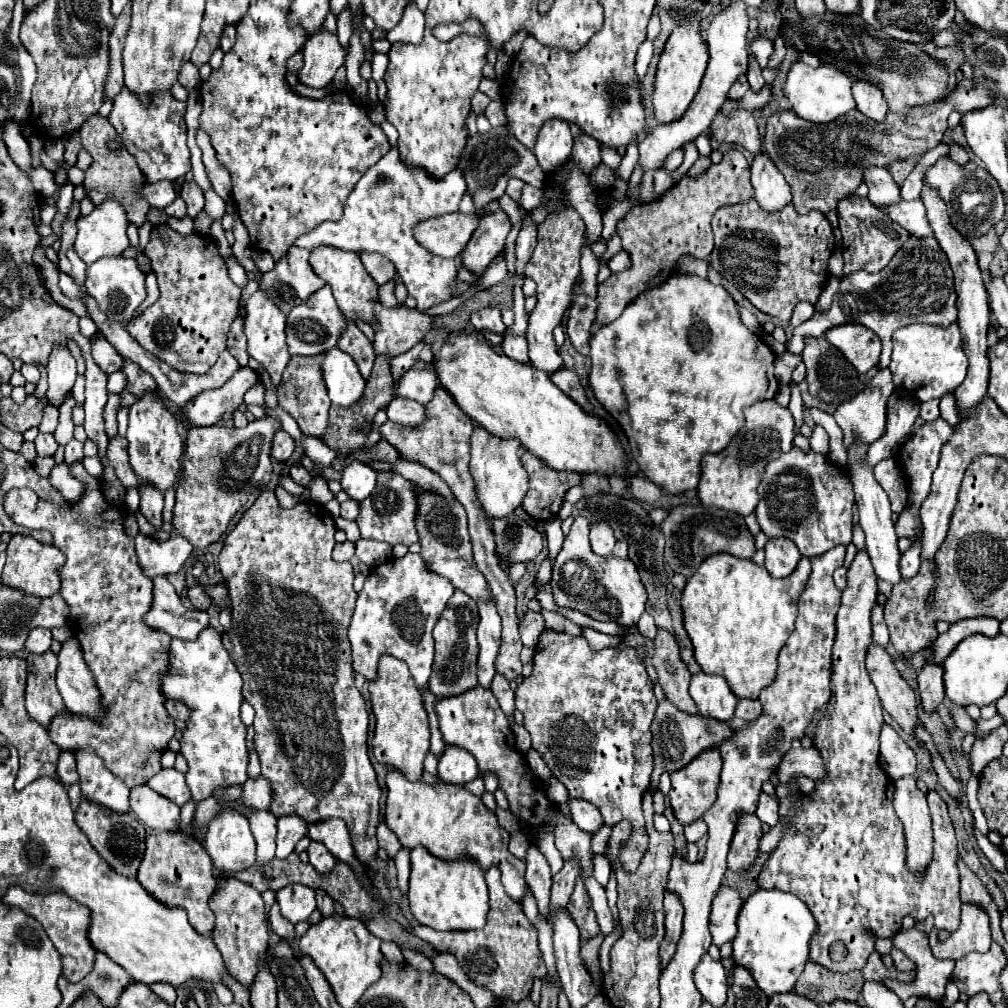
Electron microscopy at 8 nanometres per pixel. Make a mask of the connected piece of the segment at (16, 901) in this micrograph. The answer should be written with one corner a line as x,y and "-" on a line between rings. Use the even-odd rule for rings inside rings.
12,886
8,888
6,896
2,898
2,902
6,902
8,906
18,906
22,908
28,916
36,918
42,928
46,930
48,938
54,942
60,958
62,958
62,974
70,980
70,982
80,982
86,974
92,972
94,968
94,948
88,940
88,924
90,924
90,916
88,916
88,908
84,908
82,904
72,902
66,894
62,892
52,892
52,894
28,894
24,892
20,886

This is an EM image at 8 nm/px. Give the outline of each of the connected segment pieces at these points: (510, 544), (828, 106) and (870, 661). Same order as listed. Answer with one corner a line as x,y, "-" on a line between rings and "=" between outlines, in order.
506,516
506,520
494,522
496,554
502,558
508,568
516,562
534,560
542,552
542,536
516,516
=
798,60
792,64
792,68
786,76
784,94
800,118
810,120
814,124
826,124
826,122
832,122
838,116
842,116
854,108
854,98
852,98
850,86
852,86
850,76
840,72
836,66
822,64
818,68
812,68
812,66
=
876,642
868,646
866,670
878,690
882,708
902,726
906,734
912,734
914,728
920,724
916,716
916,692
900,676
890,654

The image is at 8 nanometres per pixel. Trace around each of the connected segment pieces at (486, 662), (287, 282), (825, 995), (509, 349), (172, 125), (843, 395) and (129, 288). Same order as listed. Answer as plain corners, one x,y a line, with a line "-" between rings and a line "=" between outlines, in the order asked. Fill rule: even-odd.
494,598
488,602
478,602
478,614
480,614
480,624
478,624
478,644
480,644
480,654
478,654
478,686
490,688
490,682
496,674
494,660
500,648
500,616
494,606
=
292,246
288,248
286,256
280,258
280,262
276,262
276,266
270,272
264,272
260,278
258,288
268,290
268,296
276,300
276,306
284,314
324,286
324,280
320,280
310,268
308,254
310,250
=
812,960
796,980
794,992
814,1000
816,1004
834,1000
856,1000
862,994
864,976
860,970
852,972
832,972
=
504,332
504,340
502,340
502,350
508,358
512,360
520,360
522,364
528,364
528,344
524,336
516,336
510,332
=
122,88
120,94
114,98
114,106
112,106
112,112
108,114
108,122
114,126
114,130
122,138
126,150
136,158
138,168
142,170
146,182
150,184
160,180
174,182
176,178
184,176
190,170
184,112
186,112
186,104
174,98
166,100
166,92
162,90
156,96
150,96
148,106
144,106
140,98
128,88
=
806,336
804,340
804,350
802,350
802,362
806,364
806,382
808,382
808,392
814,398
820,398
826,404
840,404
844,400
850,400
858,394
858,372
852,368
852,364
840,354
838,348
834,348
824,336
812,338
=
116,256
116,258
100,258
94,264
88,266
88,278
86,278
86,292
90,296
94,296
100,304
100,310
112,318
112,320
120,320
122,324
126,324
134,310
144,302
146,298
146,286
144,286
146,276
140,272
138,264
134,258
124,258
124,256

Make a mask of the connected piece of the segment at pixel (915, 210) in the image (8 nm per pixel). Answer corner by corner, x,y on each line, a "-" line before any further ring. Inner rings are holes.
914,200
914,202
896,202
896,204
886,204
886,206
878,206
892,222
898,222
902,228
906,228
912,236
932,236
932,228
926,220
926,208
922,204
922,200

